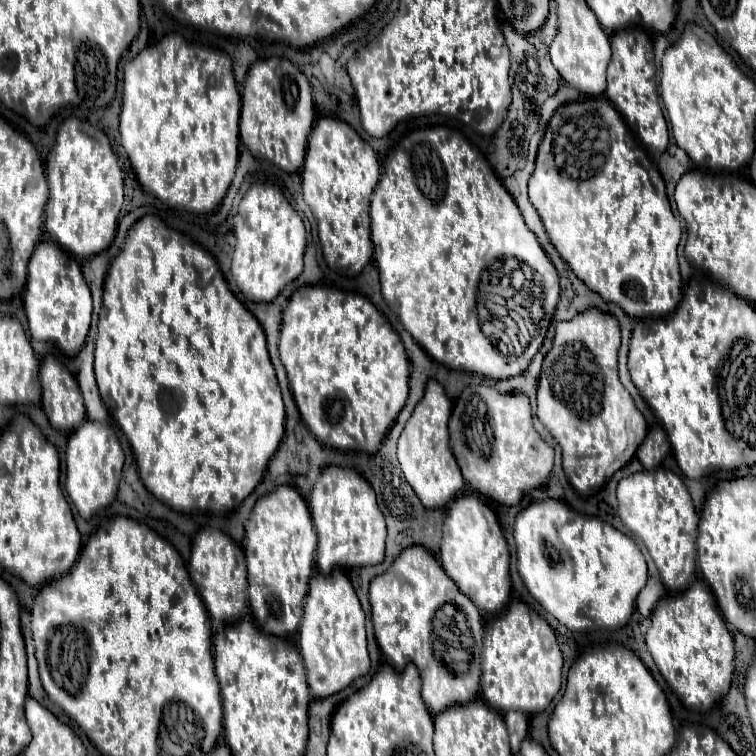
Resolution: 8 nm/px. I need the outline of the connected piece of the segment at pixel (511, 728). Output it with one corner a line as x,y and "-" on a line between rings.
506,713
504,715
504,721
506,721
508,733
510,733
512,753
516,755
520,751
520,743
528,735
528,717
524,717
524,713

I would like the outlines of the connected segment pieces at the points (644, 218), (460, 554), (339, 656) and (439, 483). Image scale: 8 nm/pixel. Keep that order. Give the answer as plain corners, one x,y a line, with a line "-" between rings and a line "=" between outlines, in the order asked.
588,99
570,109
560,109
560,115
572,115
572,123
580,125
580,147
604,147
604,165
598,163
600,155
594,153
592,177
584,181
574,181
558,171
554,165
552,143
542,143
536,169
528,183
528,197
536,207
550,243
556,247
560,257
570,265
576,277
604,301
620,305
628,317
664,317
676,310
682,298
682,281
678,271
678,243
680,243
680,221
670,209
666,197
666,187
656,171
656,165
642,149
642,145
628,133
620,113
608,105
606,99
=
462,495
448,507
442,525
440,565
448,577
458,585
480,611
500,613
510,601
510,573
508,573
508,545
496,515
478,497
=
344,571
310,579
310,591
304,605
304,617
300,623
300,655
306,665
308,687
318,699
340,693
354,679
364,677
370,671
370,657
366,649
364,611
356,597
356,591
=
432,379
428,381
428,389
408,419
402,435
398,437
398,463
406,481
426,509
446,509
446,503
450,503
464,487
464,477
448,445
450,411
450,401
442,385

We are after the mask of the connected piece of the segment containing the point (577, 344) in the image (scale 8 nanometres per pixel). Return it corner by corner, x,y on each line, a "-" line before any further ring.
588,309
588,313
580,313
580,317
556,323
556,337
552,349
544,357
538,379
536,415
550,431
554,441
562,447
564,473
582,497
598,493
604,483
634,457
636,449
646,437
646,421
618,379
618,347
620,325
616,317
598,309

